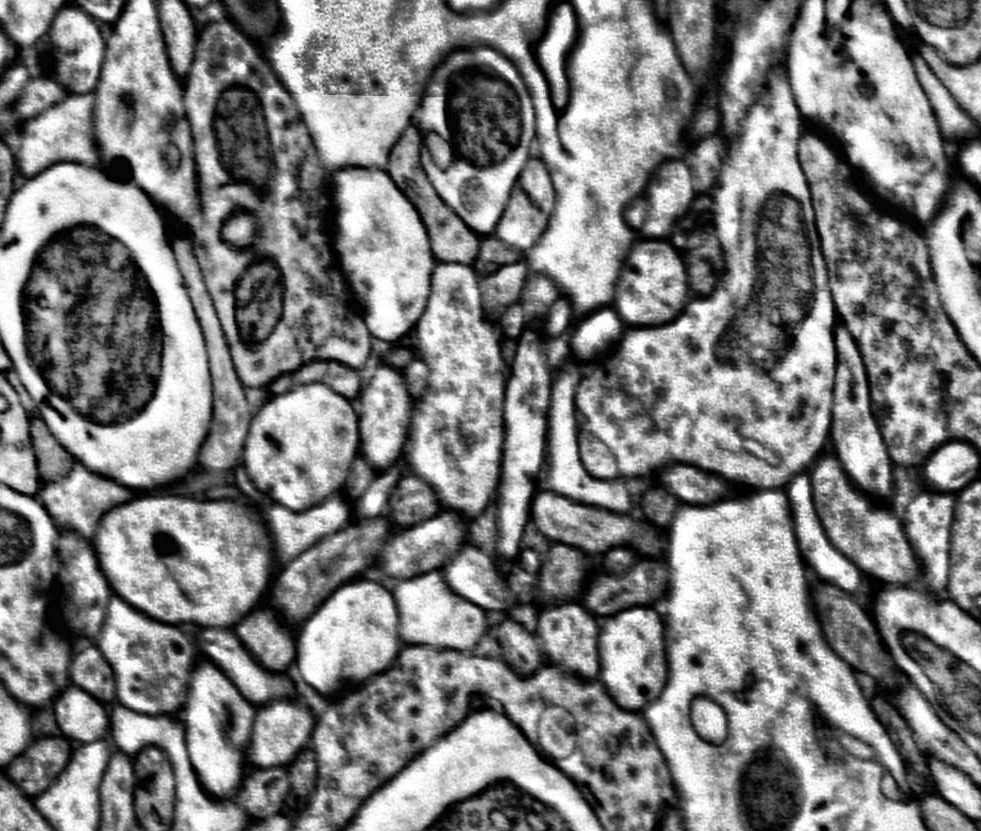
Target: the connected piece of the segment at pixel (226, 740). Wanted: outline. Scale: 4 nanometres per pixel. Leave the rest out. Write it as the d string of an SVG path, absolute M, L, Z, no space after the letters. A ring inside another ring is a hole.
M207 666L195 673L190 680L186 701L188 712L188 754L198 766L205 782L220 792L233 792L242 784L240 767L244 756L240 751L252 743L252 727L257 709L252 701L236 689L236 683L215 666Z

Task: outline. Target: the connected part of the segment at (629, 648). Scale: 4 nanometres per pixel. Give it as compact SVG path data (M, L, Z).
M639 607L629 612L617 611L603 625L600 638L602 683L629 710L644 710L655 704L670 679L670 652L666 640L664 644L665 621L661 617L660 621L651 607Z

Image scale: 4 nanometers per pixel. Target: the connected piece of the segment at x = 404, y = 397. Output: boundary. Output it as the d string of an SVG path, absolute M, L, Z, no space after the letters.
M380 368L365 383L362 399L358 404L360 413L360 438L362 441L362 456L369 460L378 470L392 470L399 462L400 455L405 455L406 445L410 440L410 425L414 420L414 399L407 390L407 382L405 377L395 372L392 368Z

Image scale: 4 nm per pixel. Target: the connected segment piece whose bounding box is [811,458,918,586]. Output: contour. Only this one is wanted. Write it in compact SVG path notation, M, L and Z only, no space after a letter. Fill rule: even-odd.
M839 459L823 460L811 469L812 496L816 499L816 516L822 521L828 540L865 575L888 584L884 586L911 585L918 570L918 557L901 517L875 508L873 501L854 485Z

